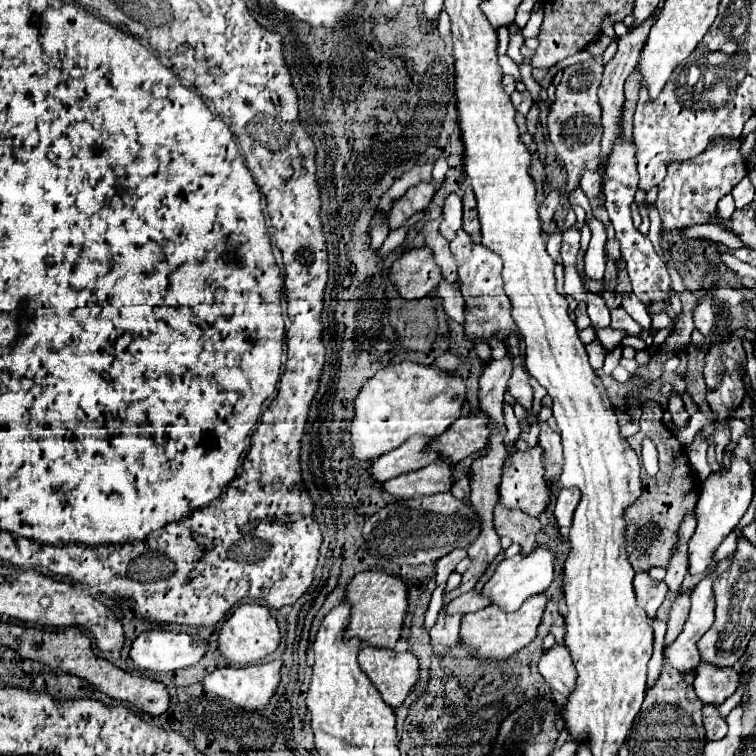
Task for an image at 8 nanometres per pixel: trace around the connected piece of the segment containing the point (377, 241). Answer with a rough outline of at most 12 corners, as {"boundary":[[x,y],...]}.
{"boundary":[[385,225],[371,233],[371,251],[377,251],[389,235]]}

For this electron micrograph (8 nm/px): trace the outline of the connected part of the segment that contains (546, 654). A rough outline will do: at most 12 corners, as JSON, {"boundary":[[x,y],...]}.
{"boundary":[[563,643],[543,651],[539,673],[563,707],[577,677]]}

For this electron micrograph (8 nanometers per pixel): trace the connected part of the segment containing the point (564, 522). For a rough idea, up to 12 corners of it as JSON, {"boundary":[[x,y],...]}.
{"boundary":[[561,489],[555,505],[555,521],[565,537],[571,527],[579,491]]}

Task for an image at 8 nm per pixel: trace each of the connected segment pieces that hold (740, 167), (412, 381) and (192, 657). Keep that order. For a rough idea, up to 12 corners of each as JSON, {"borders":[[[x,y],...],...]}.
{"borders":[[[737,139],[673,161],[655,201],[665,229],[711,223],[747,175]],[[377,371],[353,399],[351,459],[373,461],[461,417],[461,377]],[[145,631],[129,657],[163,673],[195,665],[207,643],[171,631]]]}

